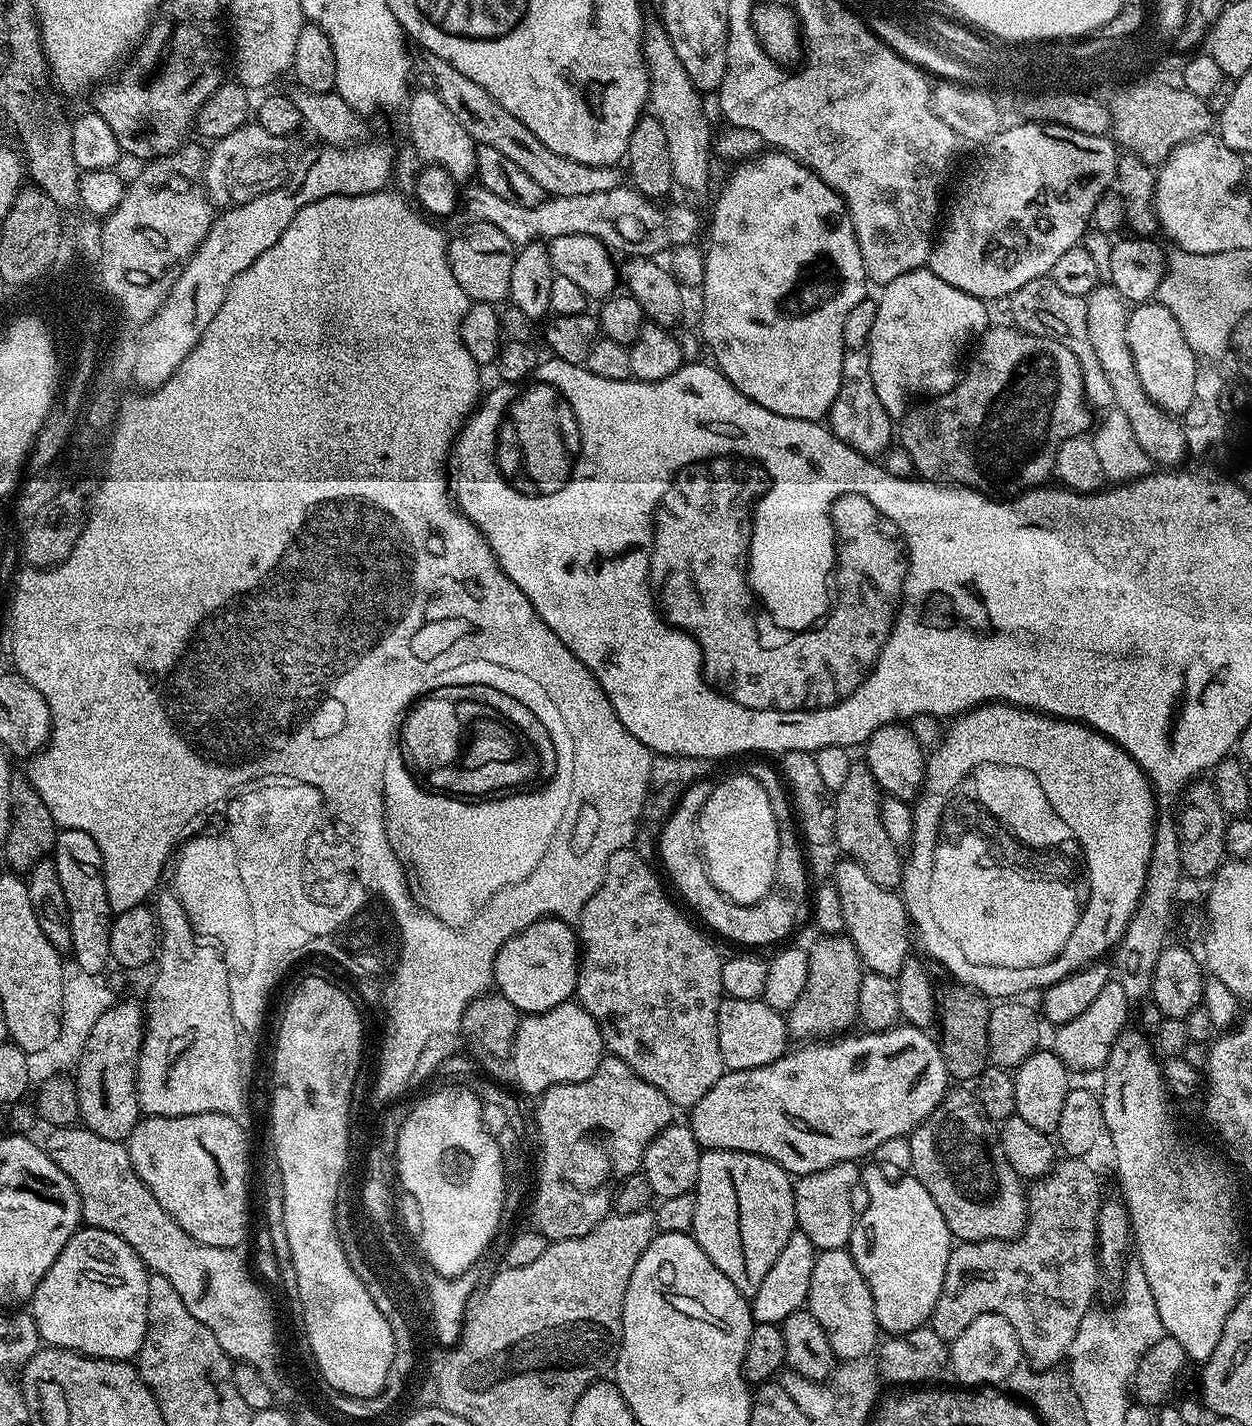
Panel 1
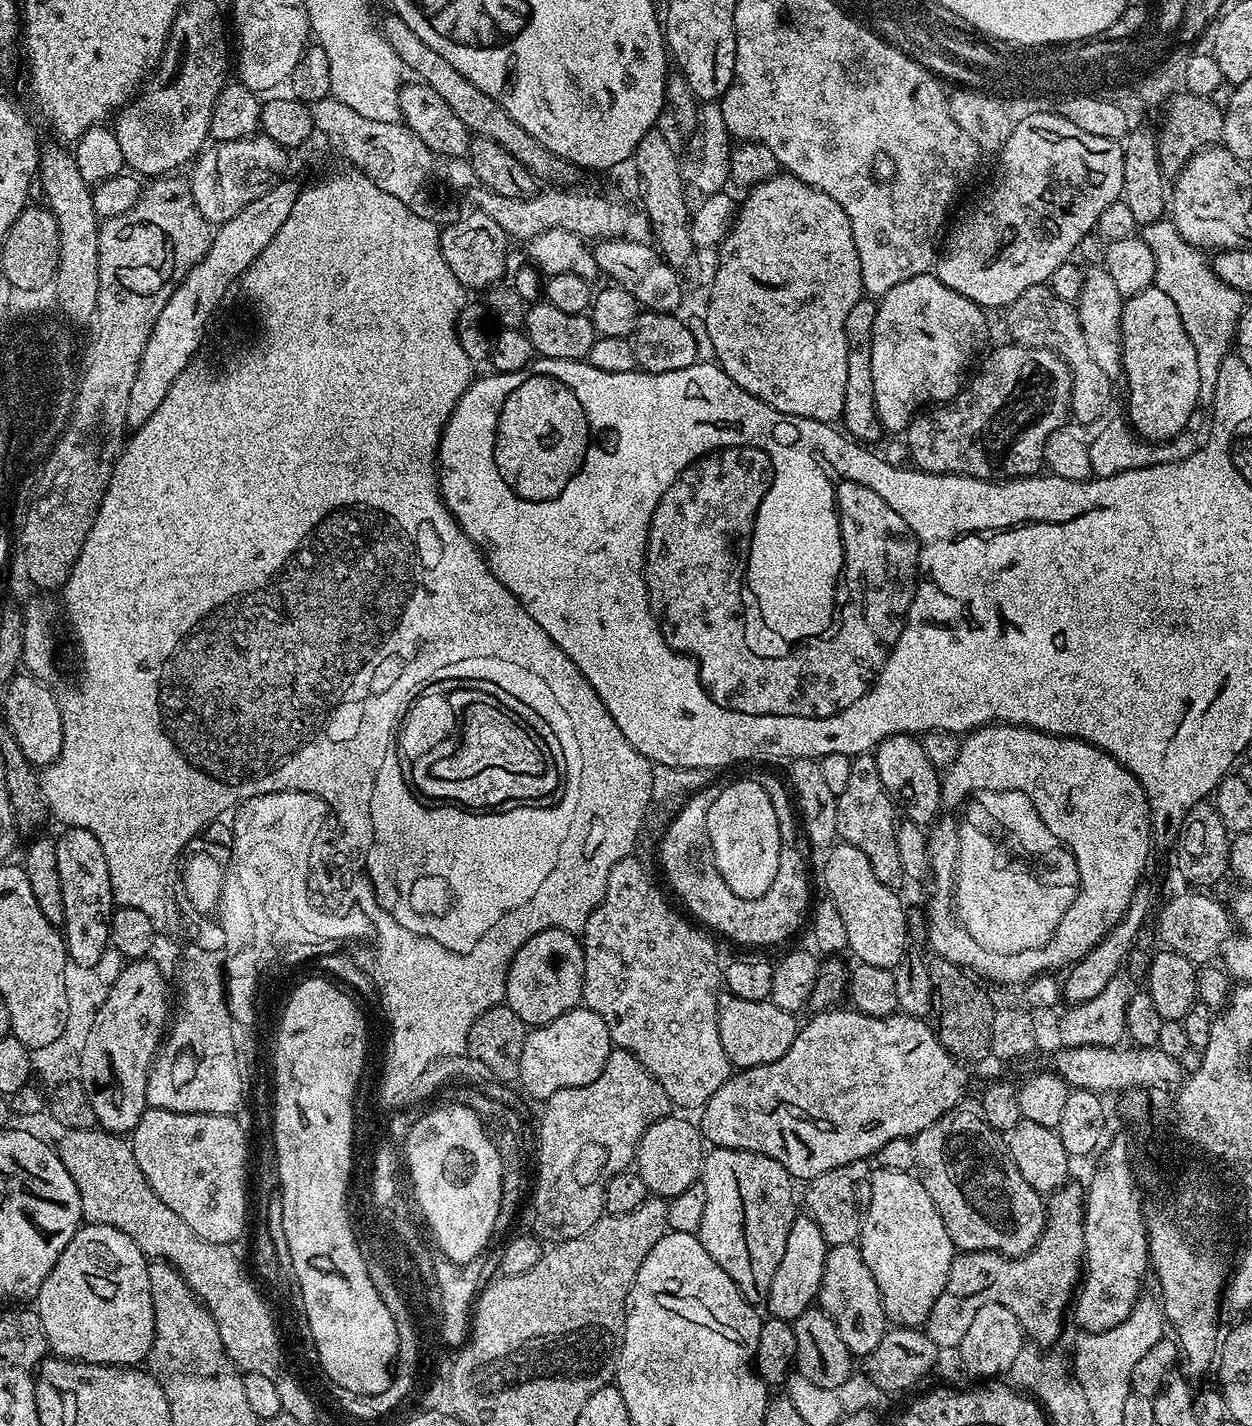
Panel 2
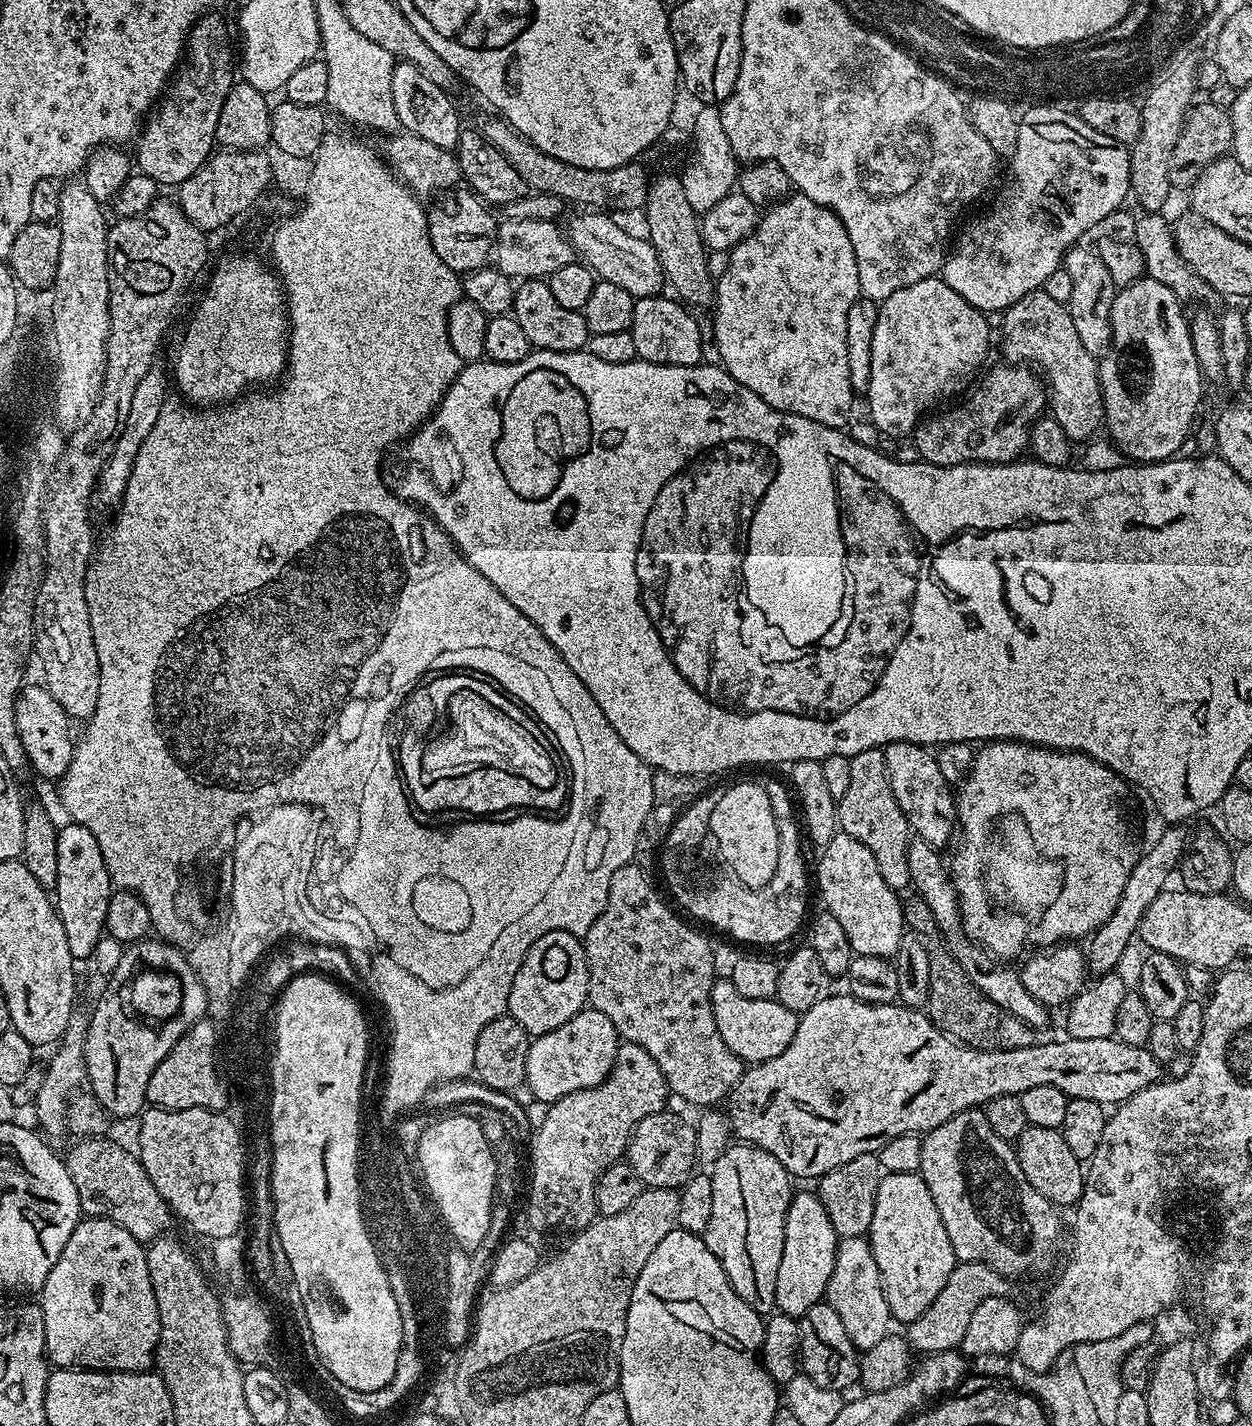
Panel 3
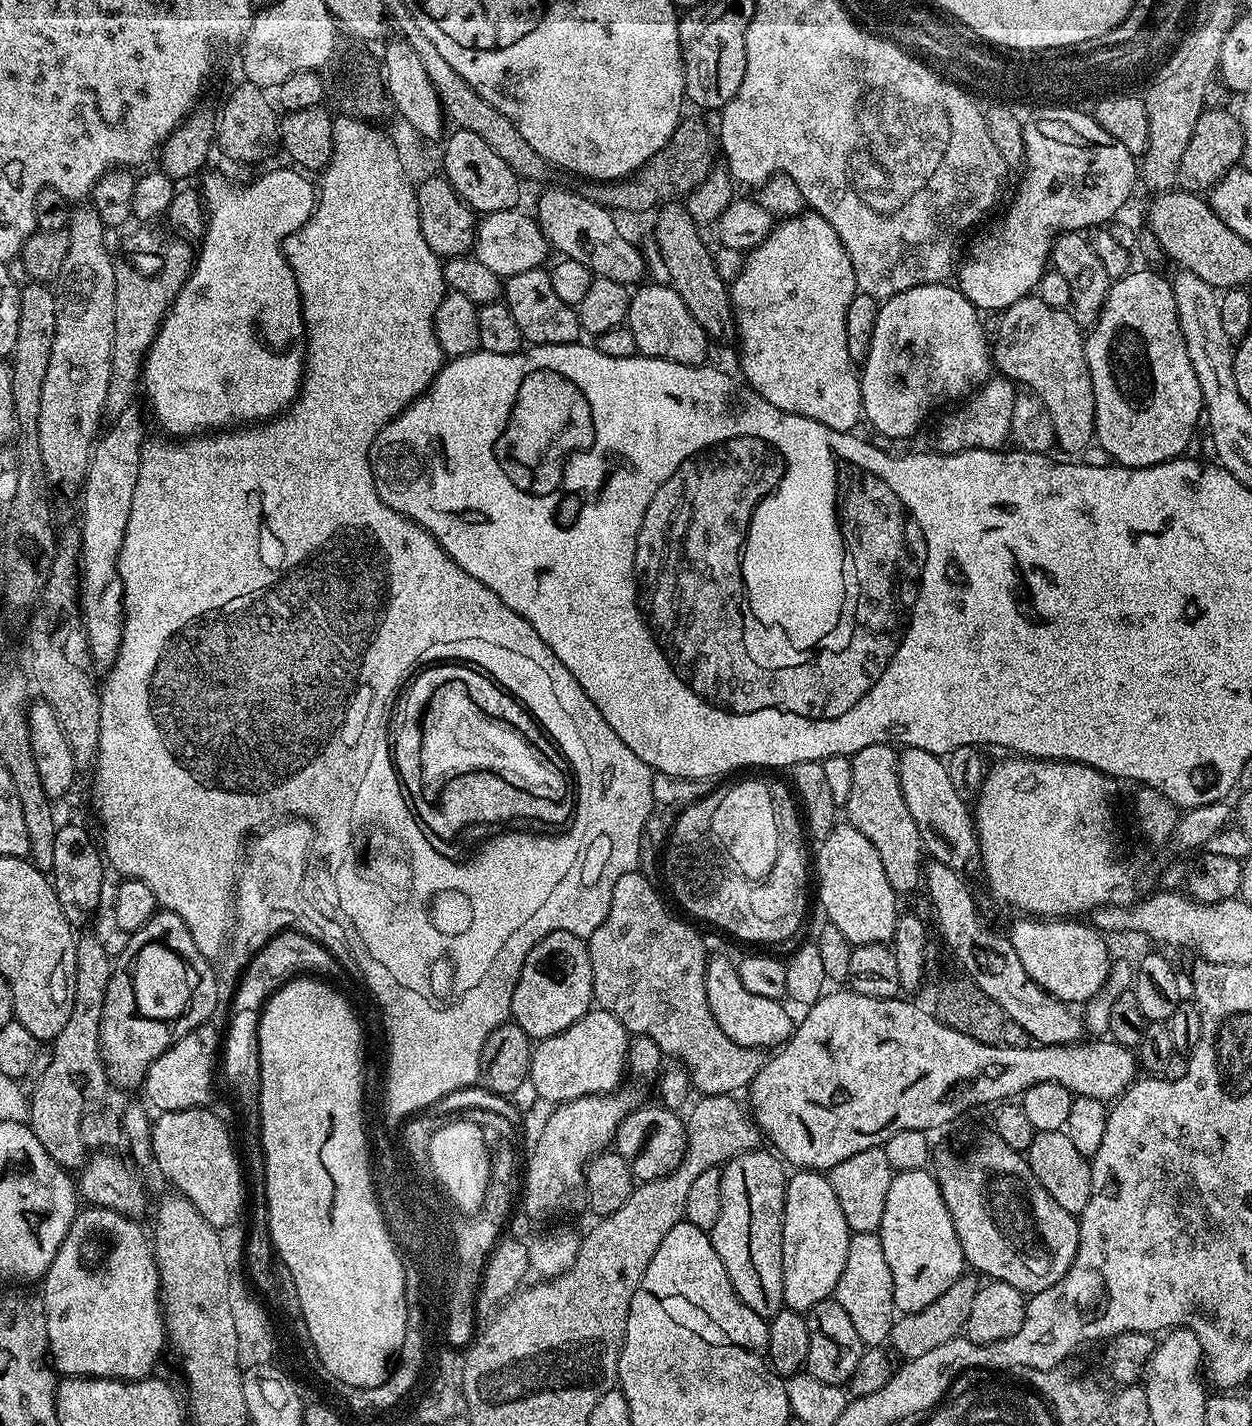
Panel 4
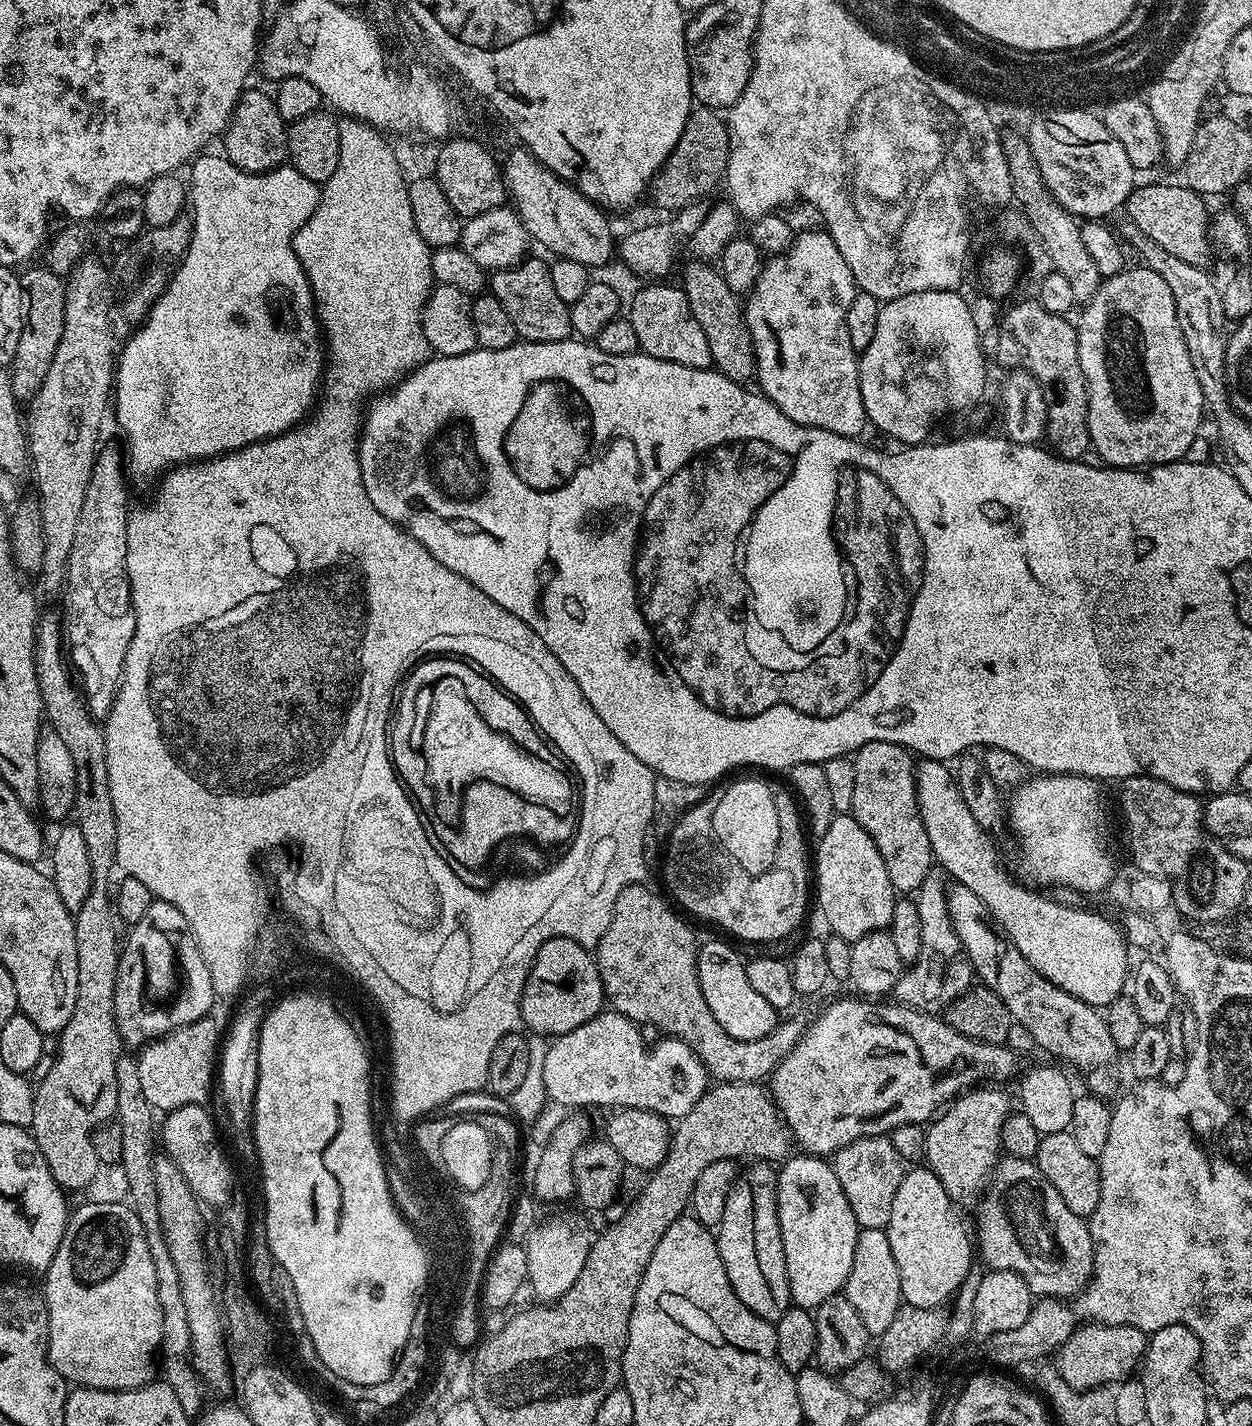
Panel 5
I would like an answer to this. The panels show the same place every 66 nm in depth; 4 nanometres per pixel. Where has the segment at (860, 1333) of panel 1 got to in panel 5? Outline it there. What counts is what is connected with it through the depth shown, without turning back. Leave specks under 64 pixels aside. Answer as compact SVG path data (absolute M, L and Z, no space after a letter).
M861 1228L858 1234L858 1246L854 1246L854 1266L844 1283L842 1294L858 1310L862 1326L866 1326L869 1337L878 1338L894 1322L894 1314L902 1307L902 1282L898 1282L898 1266L894 1263L894 1253L890 1251L890 1238L883 1228Z

